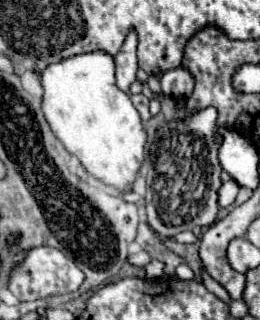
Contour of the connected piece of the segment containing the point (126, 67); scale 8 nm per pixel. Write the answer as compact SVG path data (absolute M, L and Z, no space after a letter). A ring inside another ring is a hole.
M130 30L120 52L116 54L116 84L124 92L130 92L130 84L136 80L136 70L138 70L136 44L138 36L134 30Z

